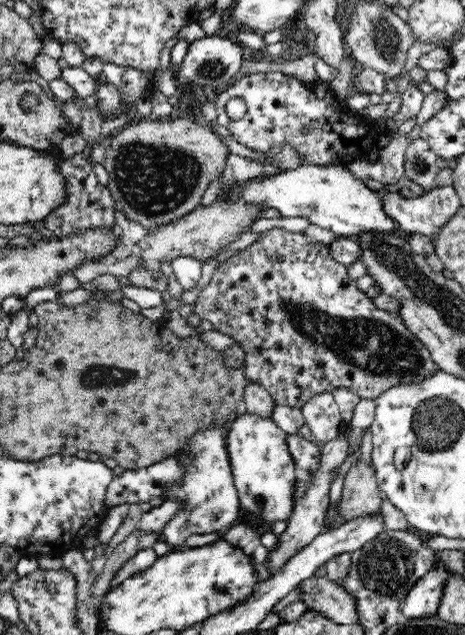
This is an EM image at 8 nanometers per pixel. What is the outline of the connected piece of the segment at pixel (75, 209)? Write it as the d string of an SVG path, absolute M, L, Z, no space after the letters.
M82 153L72 157L63 158L58 161L59 171L67 180L67 199L65 204L59 206L47 218L43 218L43 224L51 234L57 237L66 237L67 234L78 234L76 230L88 229L89 227L108 227L115 222L115 211L117 204L112 197L108 187L97 181L93 171L93 164L86 164L83 161Z

